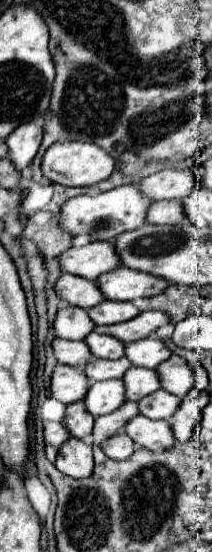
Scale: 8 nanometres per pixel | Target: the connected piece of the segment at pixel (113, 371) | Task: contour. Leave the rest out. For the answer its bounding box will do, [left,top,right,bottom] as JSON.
[83,357,131,383]

